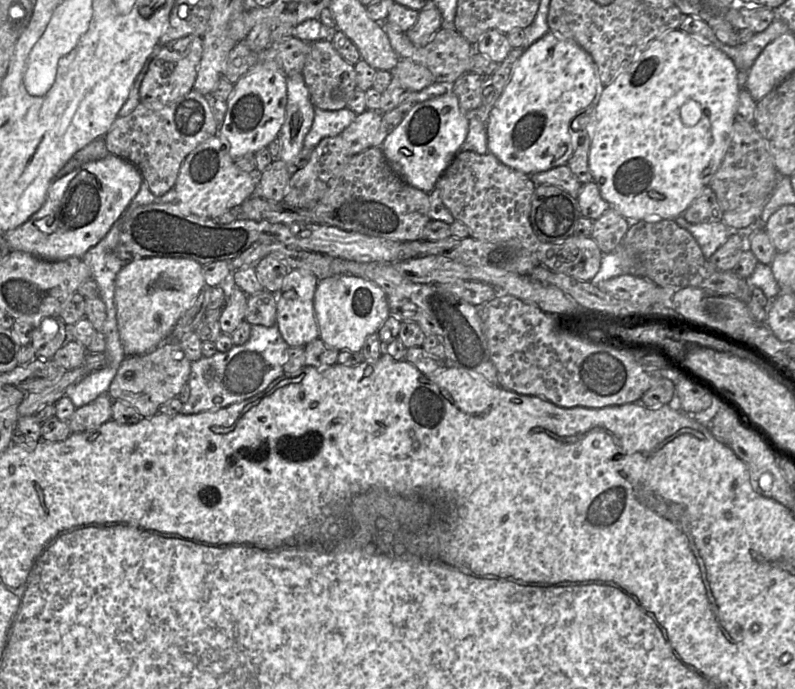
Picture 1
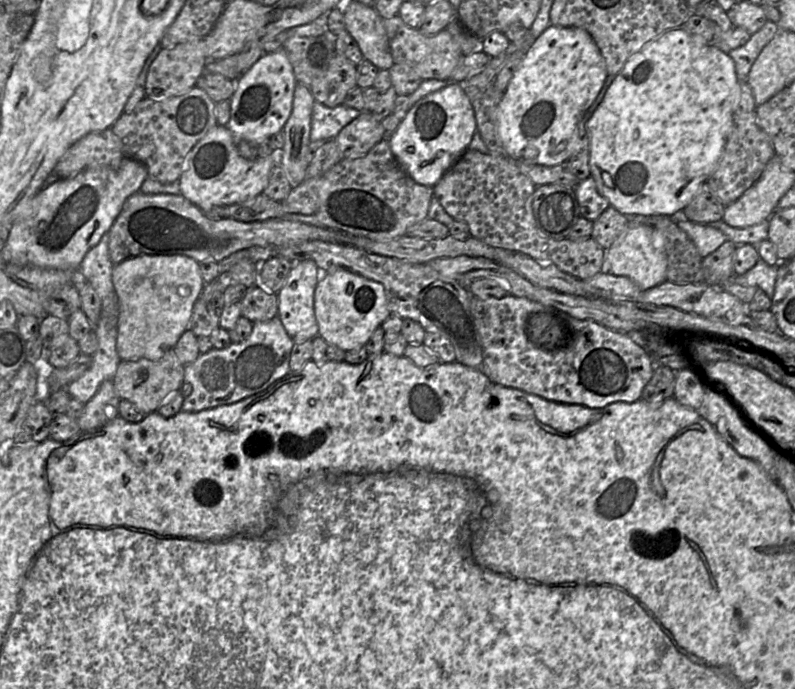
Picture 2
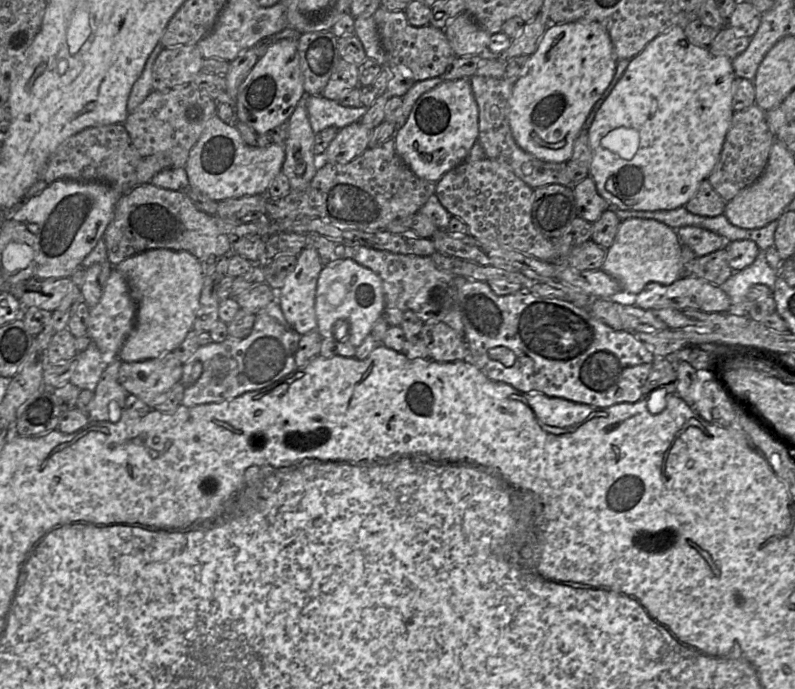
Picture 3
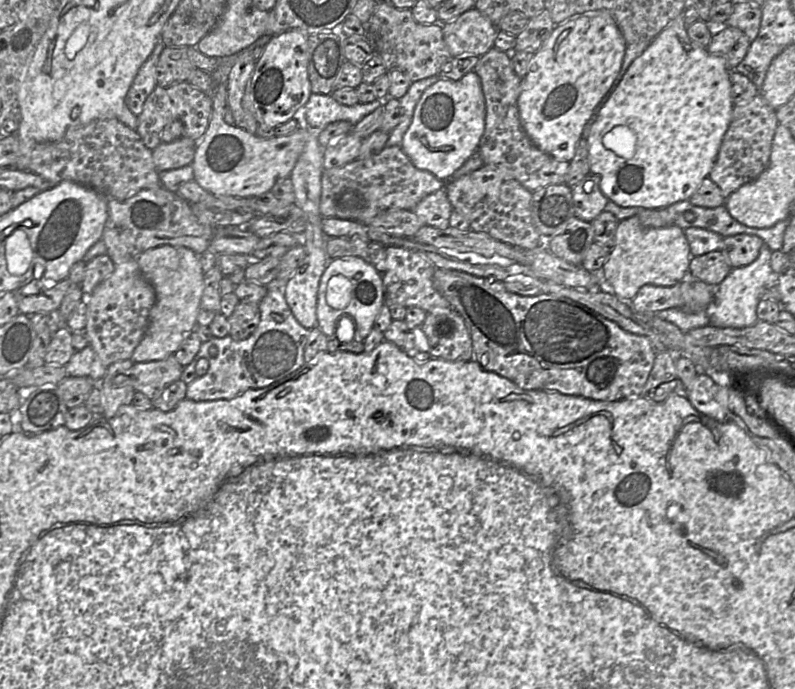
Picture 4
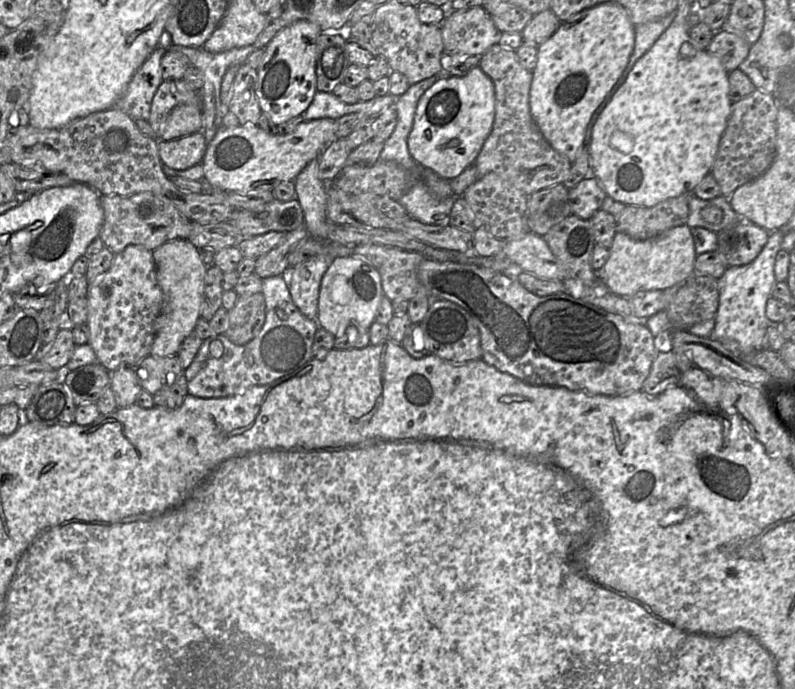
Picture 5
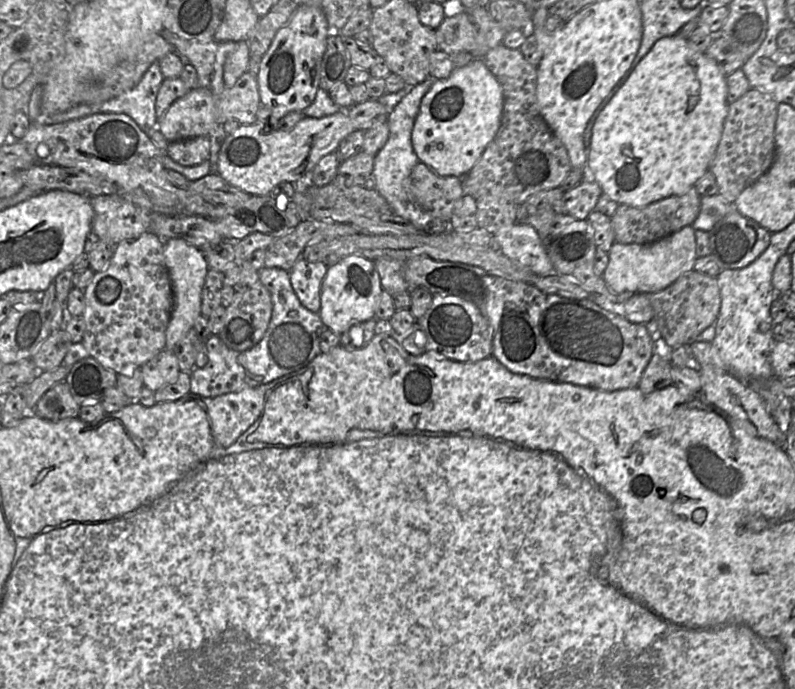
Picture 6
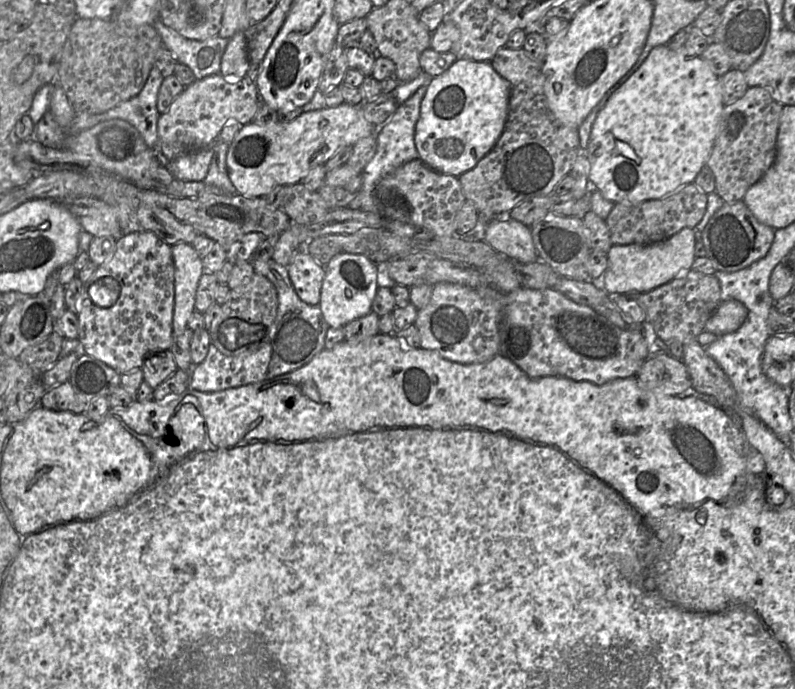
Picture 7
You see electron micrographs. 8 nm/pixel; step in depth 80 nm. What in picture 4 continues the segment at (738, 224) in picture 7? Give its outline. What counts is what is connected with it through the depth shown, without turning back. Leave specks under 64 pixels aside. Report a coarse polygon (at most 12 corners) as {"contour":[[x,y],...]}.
{"contour":[[747,233],[723,238],[722,252],[732,268],[746,266],[764,241]]}

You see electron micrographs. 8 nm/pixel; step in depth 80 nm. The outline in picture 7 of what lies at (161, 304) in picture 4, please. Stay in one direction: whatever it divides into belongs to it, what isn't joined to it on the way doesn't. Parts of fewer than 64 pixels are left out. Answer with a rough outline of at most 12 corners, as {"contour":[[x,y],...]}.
{"contour":[[188,243],[171,246],[174,261],[173,334],[195,309],[204,273]]}

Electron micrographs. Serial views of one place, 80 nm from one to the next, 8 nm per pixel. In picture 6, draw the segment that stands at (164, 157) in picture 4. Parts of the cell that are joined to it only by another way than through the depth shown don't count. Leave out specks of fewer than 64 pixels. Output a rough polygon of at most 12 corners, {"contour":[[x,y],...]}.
{"contour":[[207,136],[171,141],[165,154],[183,166],[209,158]]}

